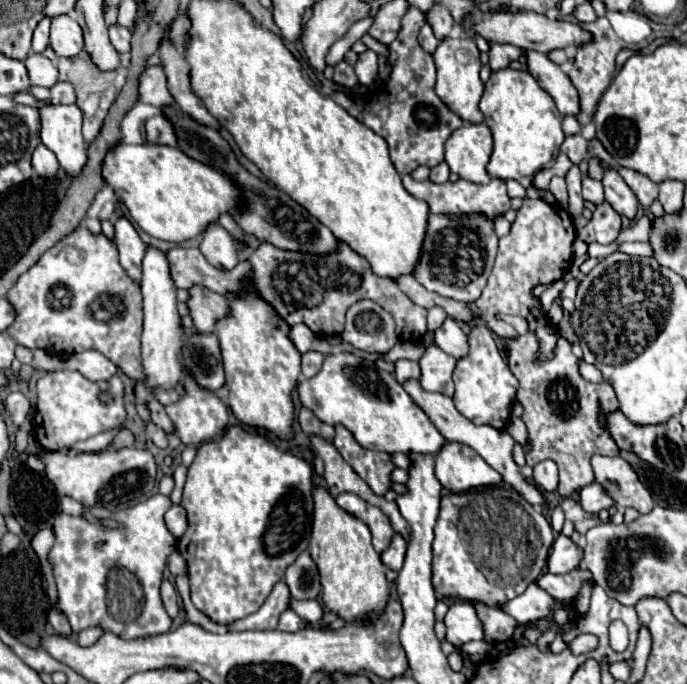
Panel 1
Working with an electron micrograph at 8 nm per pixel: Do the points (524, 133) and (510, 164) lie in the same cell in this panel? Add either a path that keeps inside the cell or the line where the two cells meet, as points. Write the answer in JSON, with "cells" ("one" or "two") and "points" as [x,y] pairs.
{"cells":"one","points":[[510,160]]}

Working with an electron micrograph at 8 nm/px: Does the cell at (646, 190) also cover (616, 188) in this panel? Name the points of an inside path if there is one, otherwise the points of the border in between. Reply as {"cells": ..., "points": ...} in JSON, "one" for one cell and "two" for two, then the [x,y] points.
{"cells":"two","points":[[614,166],[618,175],[621,175],[621,178],[637,197],[641,210]]}

